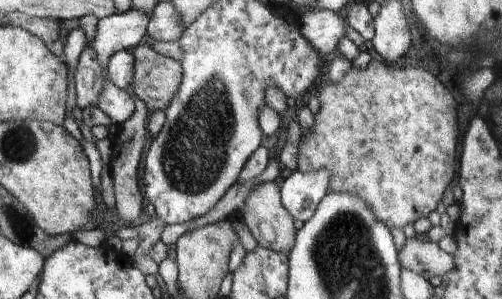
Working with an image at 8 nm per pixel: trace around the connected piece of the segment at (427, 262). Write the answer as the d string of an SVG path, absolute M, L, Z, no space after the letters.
M426 237L406 238L400 253L404 269L432 277L448 276L456 268L453 255L442 250Z

